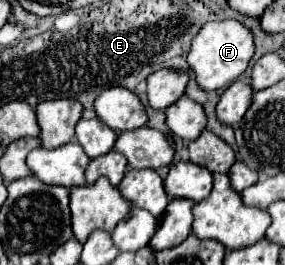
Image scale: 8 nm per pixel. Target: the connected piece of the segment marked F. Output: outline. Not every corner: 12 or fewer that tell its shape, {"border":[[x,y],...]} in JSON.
{"border":[[236,19],[206,23],[186,61],[198,87],[224,89],[254,55]]}

